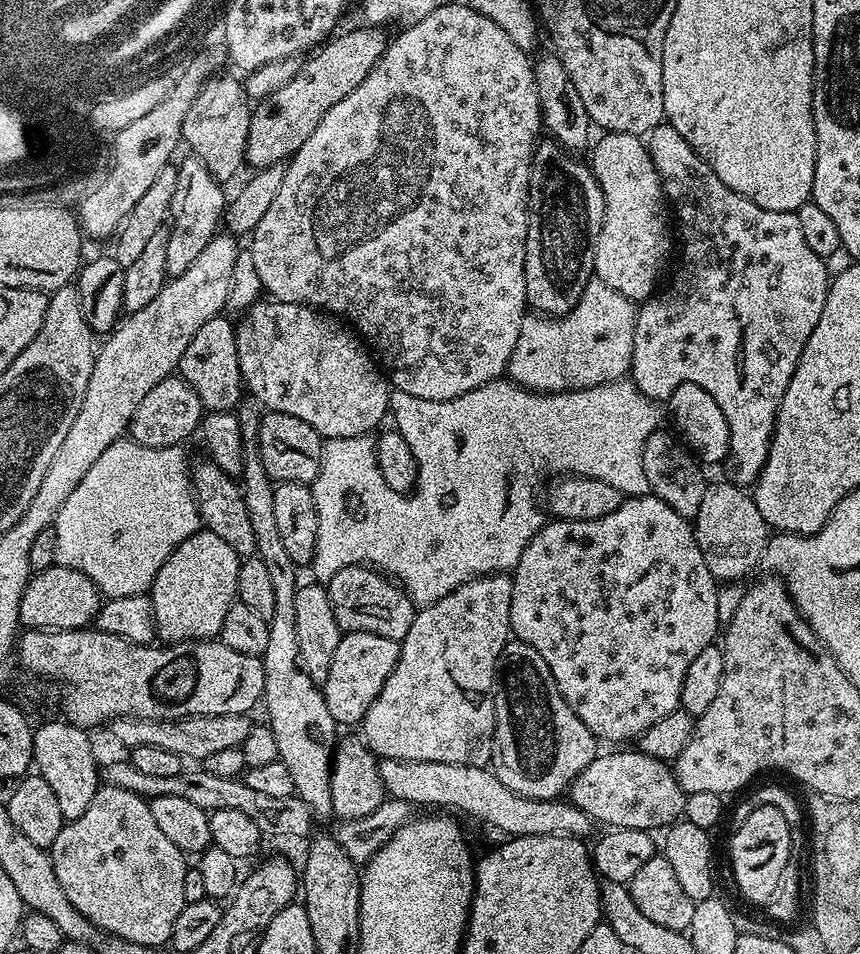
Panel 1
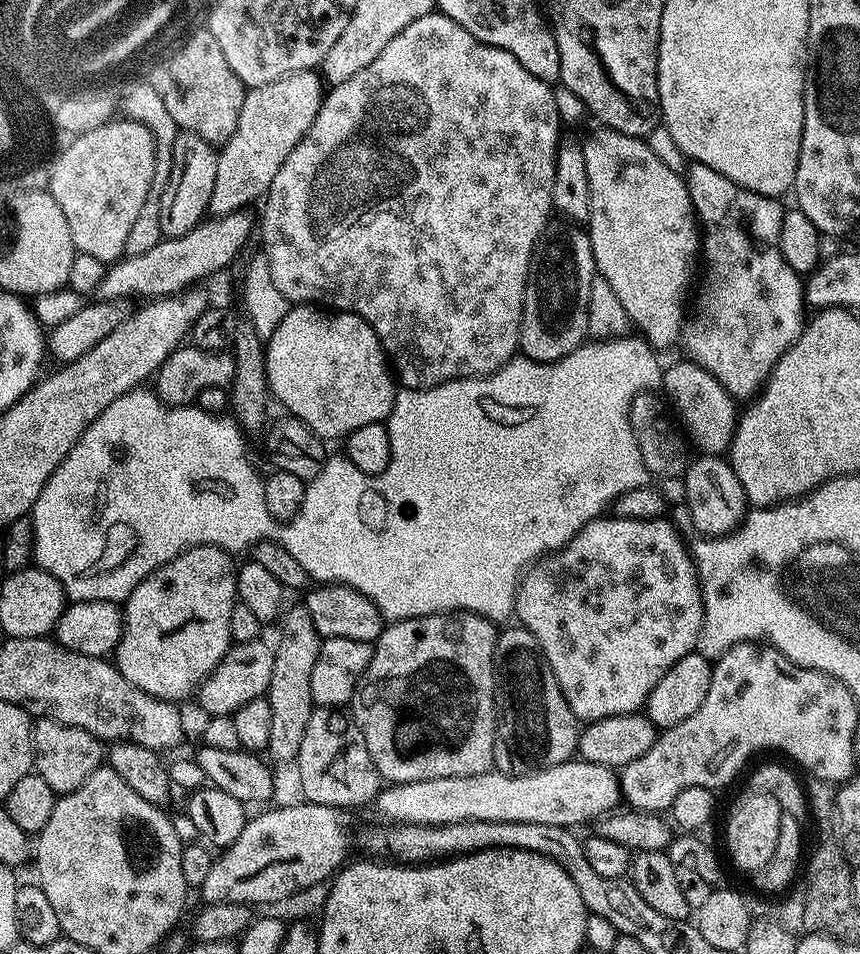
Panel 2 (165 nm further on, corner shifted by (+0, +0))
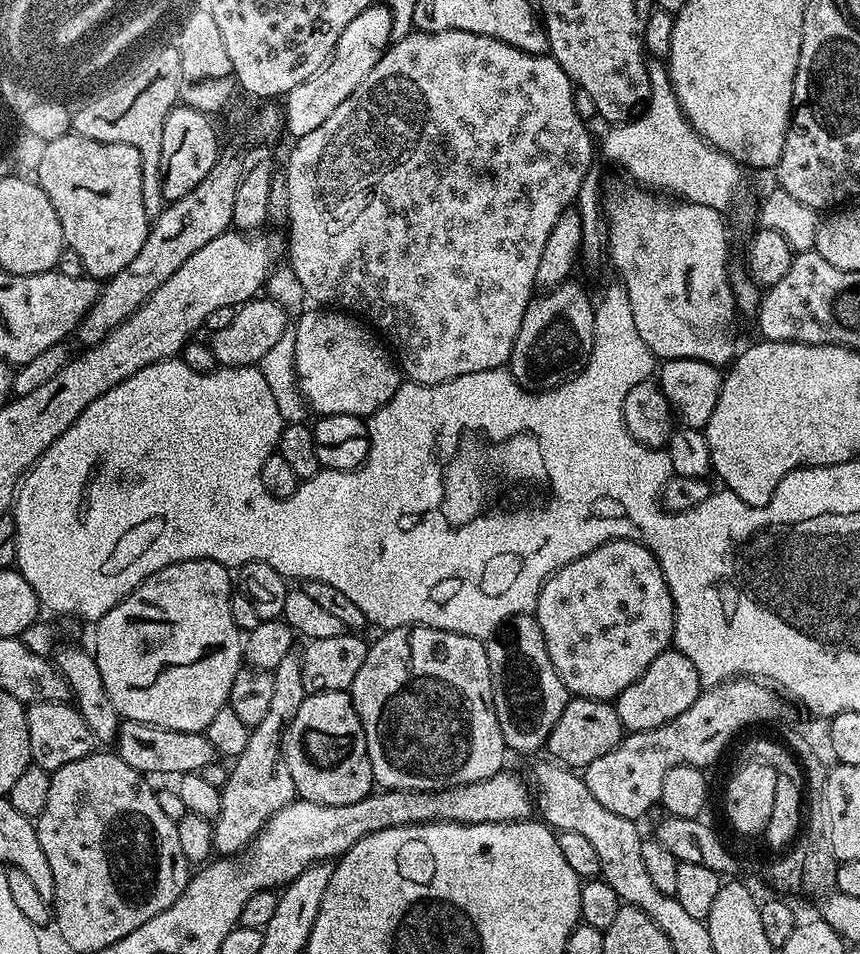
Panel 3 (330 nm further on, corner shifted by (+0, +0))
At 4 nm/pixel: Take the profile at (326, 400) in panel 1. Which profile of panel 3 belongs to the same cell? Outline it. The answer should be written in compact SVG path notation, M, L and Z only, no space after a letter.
M343 310L306 311L299 313L296 333L290 338L294 342L296 386L307 407L317 417L354 414L367 418L386 406L401 386L402 373L377 333Z

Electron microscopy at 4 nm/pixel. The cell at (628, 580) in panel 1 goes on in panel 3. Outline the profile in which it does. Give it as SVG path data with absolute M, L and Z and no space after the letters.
M614 538L605 544L598 544L594 550L590 550L582 558L571 560L566 566L557 568L547 580L544 581L542 590L538 594L538 602L534 609L534 615L538 626L542 626L542 634L546 638L546 650L550 654L550 662L554 662L554 670L558 678L569 690L573 697L581 696L587 700L615 701L617 696L630 686L658 658L658 654L669 651L676 634L676 602L668 589L668 578L662 574L660 562L654 553L644 544L639 544L627 538Z

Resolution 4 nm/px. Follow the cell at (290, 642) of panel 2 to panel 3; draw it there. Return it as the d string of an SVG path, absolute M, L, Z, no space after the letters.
M293 654L282 658L276 668L271 669L274 678L274 695L270 702L270 710L258 726L248 733L246 750L235 757L228 773L228 781L222 789L220 797L222 806L213 823L213 849L220 854L235 854L244 851L252 839L263 830L264 823L271 816L278 814L282 806L297 799L294 778L290 778L290 770L286 767L282 745L284 730L298 714L298 706L302 706L306 695L302 686L302 666L299 655Z

